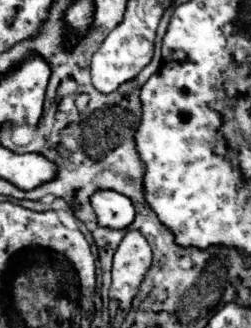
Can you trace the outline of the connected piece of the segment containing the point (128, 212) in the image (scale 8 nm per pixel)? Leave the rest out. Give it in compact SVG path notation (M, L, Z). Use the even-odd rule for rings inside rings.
M95 190L91 194L91 206L105 228L127 228L135 218L135 208L131 200L115 190Z

